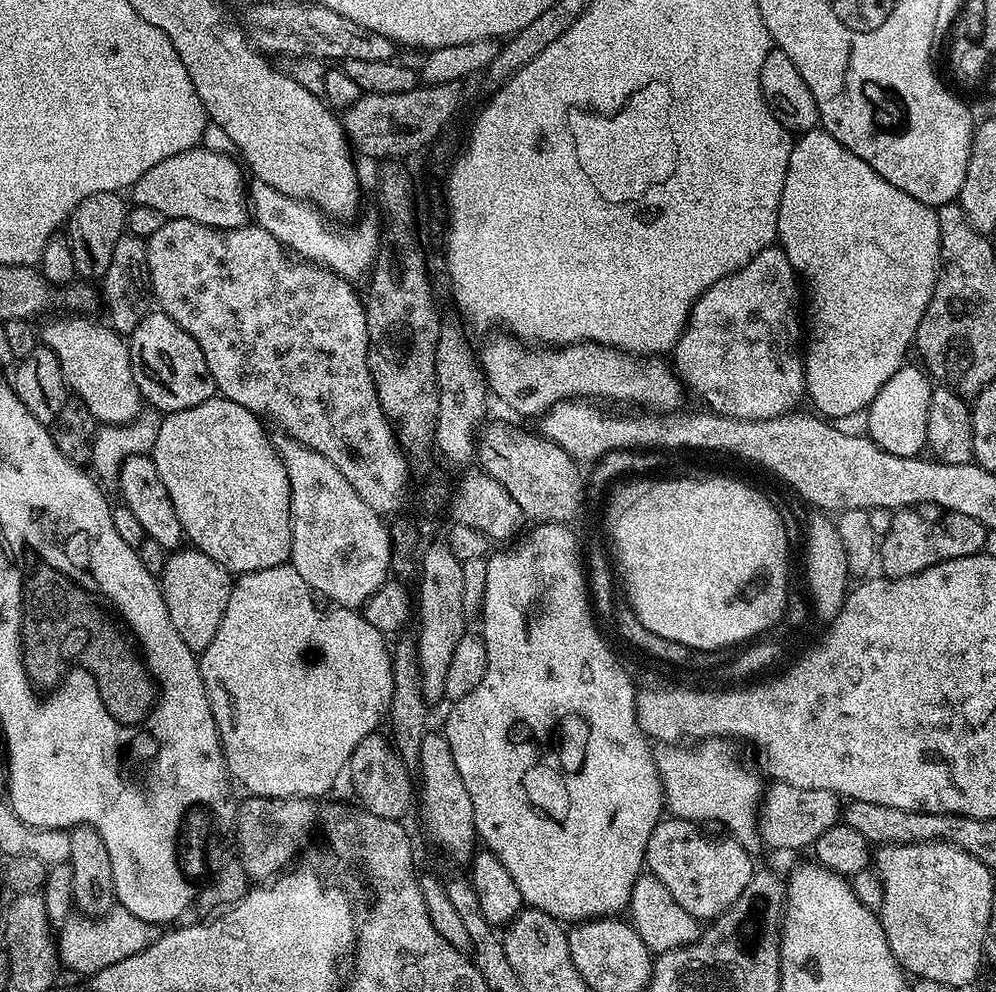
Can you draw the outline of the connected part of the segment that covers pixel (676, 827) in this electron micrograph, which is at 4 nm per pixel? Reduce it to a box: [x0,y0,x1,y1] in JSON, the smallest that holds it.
[644,819,754,922]

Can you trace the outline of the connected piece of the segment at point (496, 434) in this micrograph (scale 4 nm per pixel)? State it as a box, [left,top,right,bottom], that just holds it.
[478,424,586,522]

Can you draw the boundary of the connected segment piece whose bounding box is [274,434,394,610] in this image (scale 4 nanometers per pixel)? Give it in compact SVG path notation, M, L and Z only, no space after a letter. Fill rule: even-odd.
M280 434L280 437L275 437L274 443L276 445L276 452L280 456L280 461L282 462L282 466L286 466L286 478L290 478L290 514L292 515L292 554L290 557L290 563L294 570L298 570L298 574L302 574L302 578L306 583L308 583L309 588L312 589L313 593L325 596L328 600L333 600L331 603L338 608L351 608L353 610L363 609L364 604L369 598L371 598L378 589L384 584L384 581L389 579L390 572L388 572L388 567L391 566L392 560L394 561L394 540L390 535L388 536L388 528L383 524L381 513L375 512L370 506L366 506L366 502L362 502L362 498L358 498L358 494L354 490L354 486L350 486L350 482L346 482L346 478L342 478L342 470L338 470L338 466L334 466L334 462L330 462L330 458L322 458L322 454L318 454L314 450L310 450L306 446L302 446L302 442L298 442L293 436L289 436L287 434Z

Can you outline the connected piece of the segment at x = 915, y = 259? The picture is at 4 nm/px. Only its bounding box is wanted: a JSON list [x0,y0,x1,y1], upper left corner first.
[776,126,940,418]

